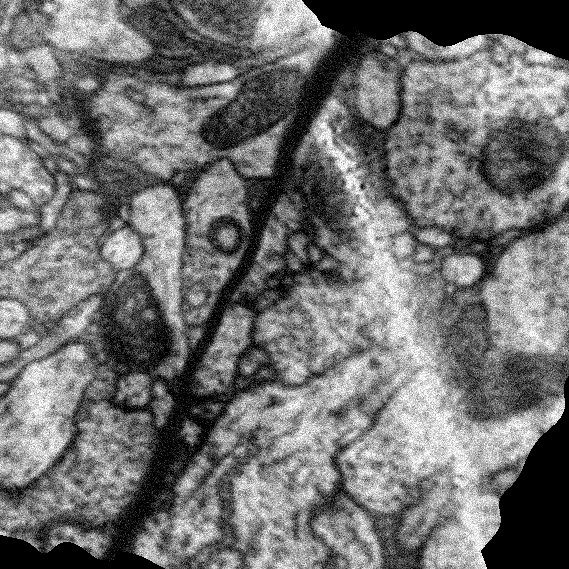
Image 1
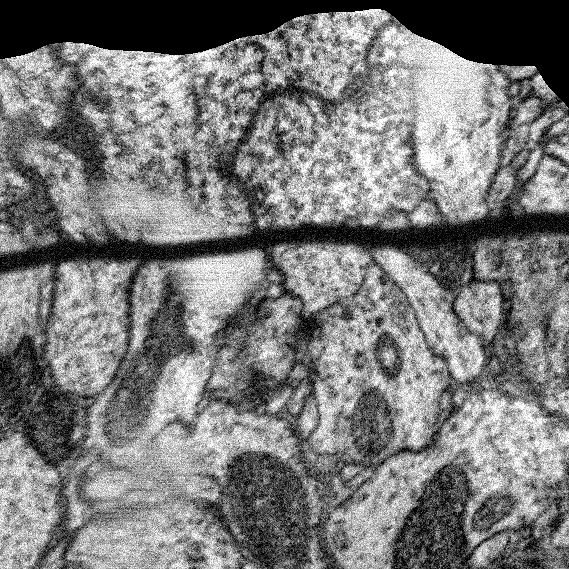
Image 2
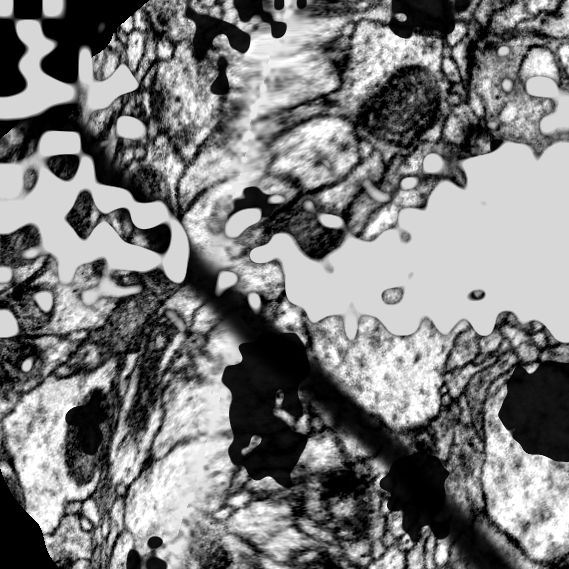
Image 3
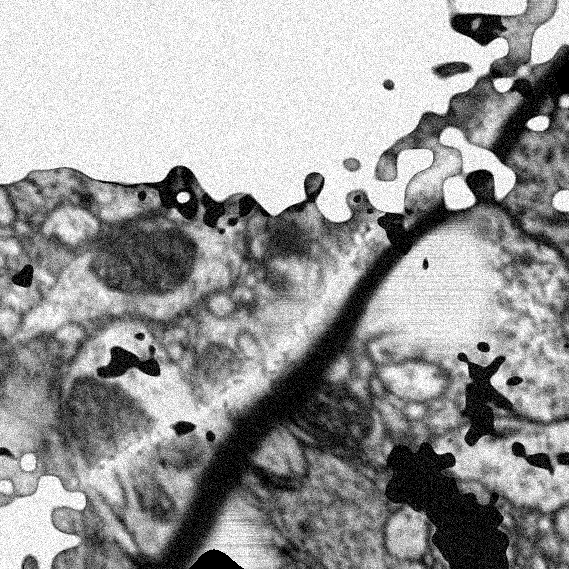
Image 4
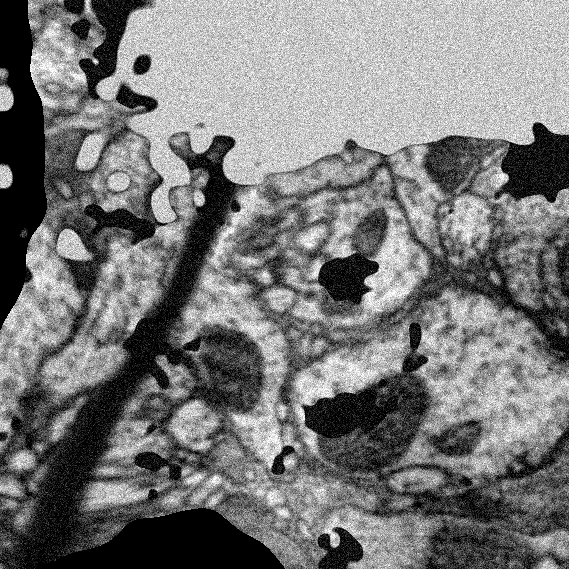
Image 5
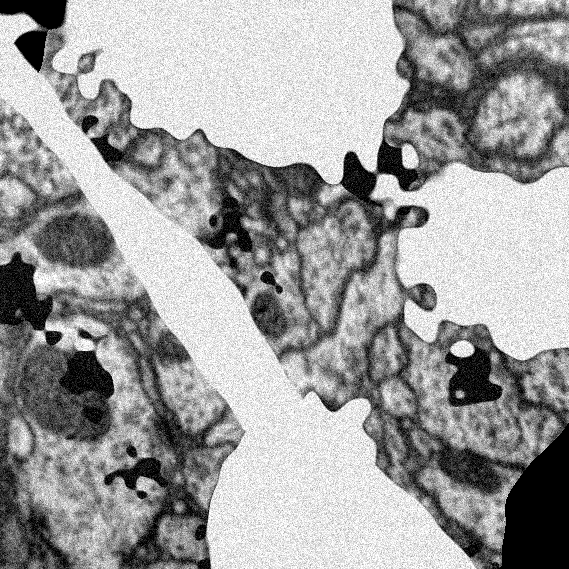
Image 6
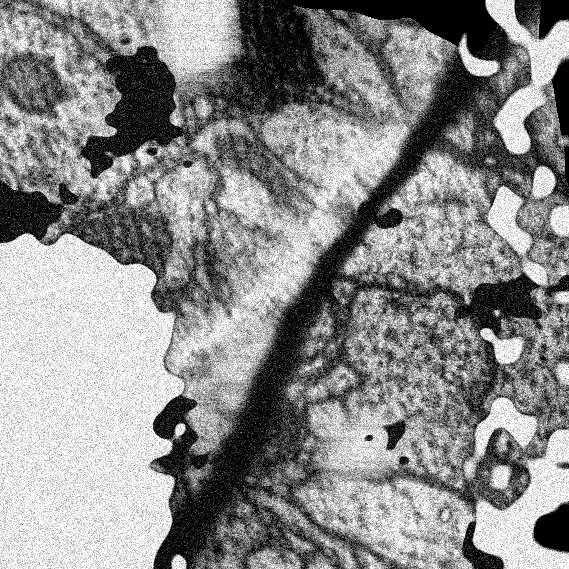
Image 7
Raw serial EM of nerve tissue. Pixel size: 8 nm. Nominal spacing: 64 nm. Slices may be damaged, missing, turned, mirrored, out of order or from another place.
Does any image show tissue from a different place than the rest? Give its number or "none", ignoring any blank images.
3

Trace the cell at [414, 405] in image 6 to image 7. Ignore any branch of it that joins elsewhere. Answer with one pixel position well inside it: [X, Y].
[328, 420]

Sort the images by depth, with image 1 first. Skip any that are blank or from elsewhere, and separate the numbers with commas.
1, 7, 2, 4, 5, 6

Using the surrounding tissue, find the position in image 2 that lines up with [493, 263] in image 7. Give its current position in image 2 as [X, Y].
[189, 118]

